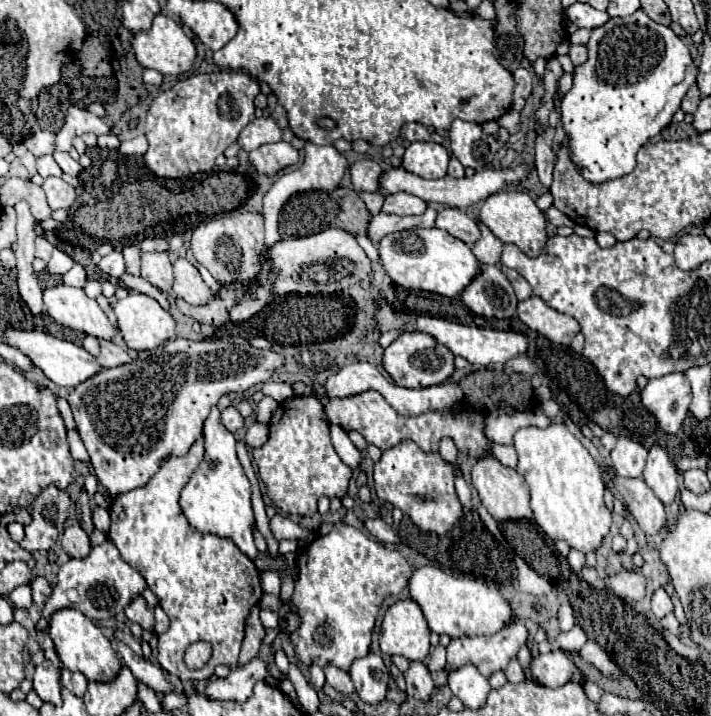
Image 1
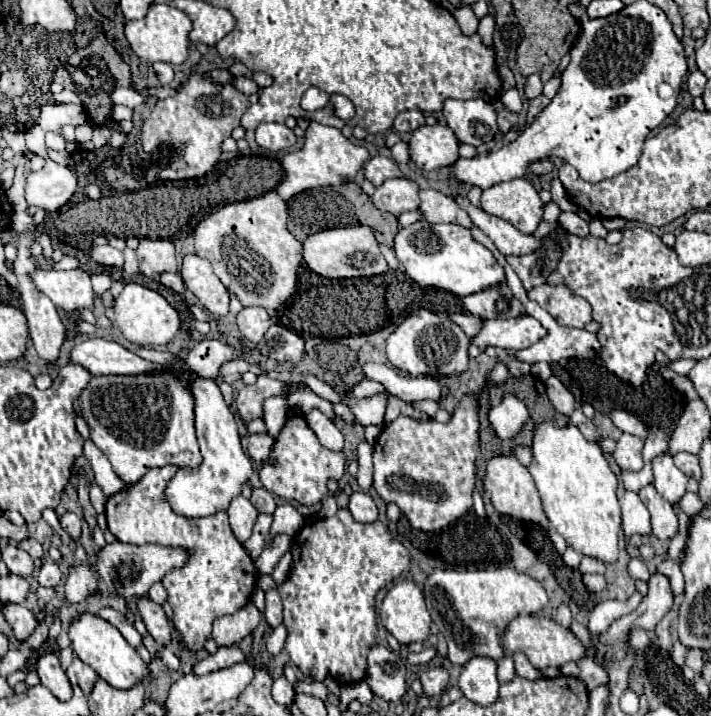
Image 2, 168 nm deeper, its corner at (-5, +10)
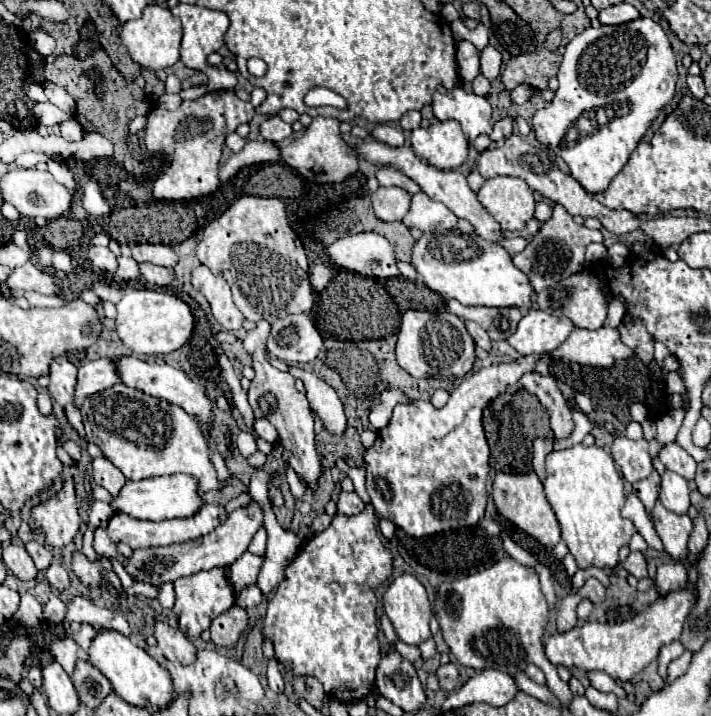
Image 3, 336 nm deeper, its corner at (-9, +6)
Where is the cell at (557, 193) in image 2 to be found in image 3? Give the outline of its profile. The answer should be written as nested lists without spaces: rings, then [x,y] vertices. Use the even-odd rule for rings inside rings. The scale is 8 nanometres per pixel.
[[[556,204],[552,218],[540,226],[538,234],[528,242],[528,246],[522,252],[518,252],[512,258],[512,262],[516,268],[520,268],[530,278],[530,284],[532,284],[534,292],[538,294],[538,292],[558,284],[560,280],[572,276],[574,272],[582,270],[584,252],[590,242],[602,242],[602,234],[598,230],[588,230],[588,228],[576,224],[572,220],[572,216],[560,204]]]

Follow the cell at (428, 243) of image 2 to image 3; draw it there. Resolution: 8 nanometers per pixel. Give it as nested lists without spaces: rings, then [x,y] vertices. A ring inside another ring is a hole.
[[[446,230],[444,234],[422,234],[412,250],[412,264],[430,290],[456,298],[464,306],[516,306],[522,312],[528,312],[534,306],[528,276],[512,264],[504,246],[484,240],[476,232],[462,234],[460,230]]]

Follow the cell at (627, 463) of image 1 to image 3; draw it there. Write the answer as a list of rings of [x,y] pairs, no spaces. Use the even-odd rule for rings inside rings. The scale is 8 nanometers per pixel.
[[[616,436],[612,442],[612,458],[628,482],[644,480],[654,470],[648,454],[648,442],[644,438],[630,440],[626,436]]]

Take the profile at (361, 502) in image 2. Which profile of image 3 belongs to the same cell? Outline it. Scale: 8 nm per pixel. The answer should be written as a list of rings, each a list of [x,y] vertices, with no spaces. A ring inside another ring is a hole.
[[[340,492],[338,494],[338,512],[336,514],[358,514],[364,510],[364,502],[358,498],[356,492]]]

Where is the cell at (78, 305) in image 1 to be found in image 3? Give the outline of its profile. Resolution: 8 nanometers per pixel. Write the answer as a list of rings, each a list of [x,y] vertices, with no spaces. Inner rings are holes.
[[[26,262],[20,268],[14,268],[12,274],[6,278],[6,286],[10,290],[20,290],[20,292],[36,290],[40,294],[52,294],[52,296],[60,294],[54,278],[44,270],[40,270],[38,266],[34,266],[32,262]]]

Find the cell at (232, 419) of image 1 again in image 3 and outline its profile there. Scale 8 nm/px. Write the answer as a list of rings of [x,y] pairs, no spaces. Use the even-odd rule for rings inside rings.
[[[260,418],[260,420],[256,420],[256,422],[254,422],[254,432],[256,432],[262,440],[266,440],[268,444],[274,444],[274,442],[276,442],[276,438],[278,438],[276,428],[274,428],[266,418]]]

